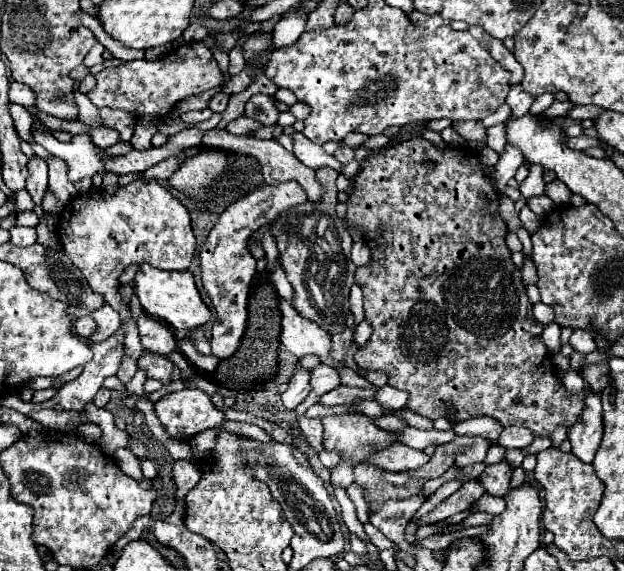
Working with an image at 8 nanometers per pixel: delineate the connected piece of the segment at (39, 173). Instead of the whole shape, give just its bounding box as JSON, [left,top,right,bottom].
[27,157,49,203]

